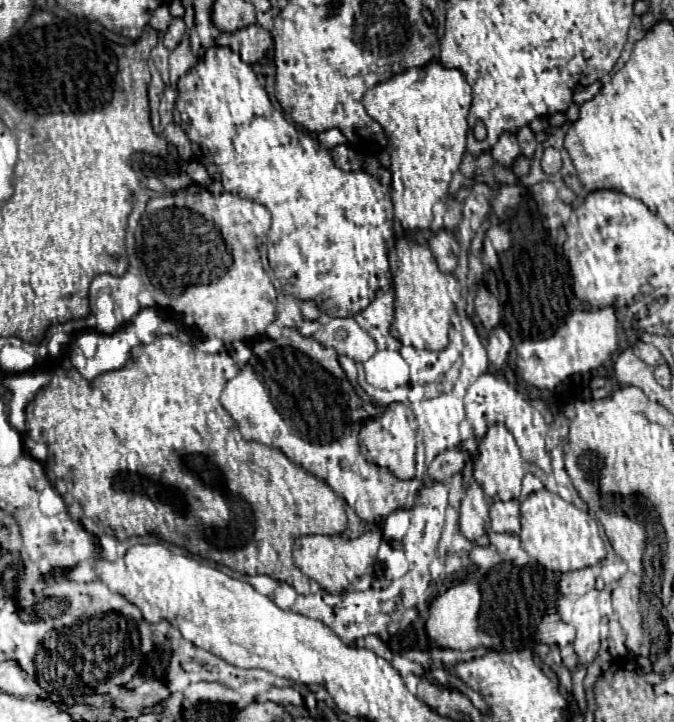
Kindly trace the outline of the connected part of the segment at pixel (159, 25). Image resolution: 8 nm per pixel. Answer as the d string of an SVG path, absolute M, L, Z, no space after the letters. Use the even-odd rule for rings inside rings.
M165 4L160 5L155 12L153 12L149 25L160 33L166 32L172 16L169 12L169 7Z

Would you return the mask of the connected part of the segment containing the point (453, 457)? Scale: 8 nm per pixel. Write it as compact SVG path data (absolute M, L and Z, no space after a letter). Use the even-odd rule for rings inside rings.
M451 448L451 450L443 450L439 456L435 456L435 460L429 464L429 480L431 482L445 482L449 480L453 474L461 472L465 462L469 460L469 456L461 450L461 448Z

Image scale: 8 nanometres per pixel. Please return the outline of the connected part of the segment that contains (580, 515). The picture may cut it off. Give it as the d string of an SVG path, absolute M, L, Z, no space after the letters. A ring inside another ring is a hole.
M545 488L531 494L521 504L521 546L551 572L571 572L599 564L607 554L599 527L587 510L575 508Z

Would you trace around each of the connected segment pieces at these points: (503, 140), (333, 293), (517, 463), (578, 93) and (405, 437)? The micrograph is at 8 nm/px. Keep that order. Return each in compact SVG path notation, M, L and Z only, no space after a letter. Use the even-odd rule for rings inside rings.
M503 132L499 136L499 142L491 148L491 154L493 154L493 158L499 164L503 164L503 166L509 168L513 164L513 160L521 154L521 150L519 150L519 144L517 144L515 136L511 132Z
M211 46L205 54L203 60L197 62L197 66L193 66L177 84L179 90L179 100L177 100L177 108L175 108L175 122L183 126L183 130L187 130L187 134L191 136L193 146L193 160L203 164L209 172L209 176L213 180L219 180L223 184L223 188L231 194L239 194L241 198L249 198L255 200L259 204L265 204L271 210L273 222L271 222L271 230L267 232L267 248L269 248L269 264L273 268L273 272L277 274L277 278L287 280L289 284L289 292L299 298L299 300L313 300L321 312L333 316L333 318L349 318L355 316L357 312L361 312L373 298L375 292L379 290L379 274L387 274L389 270L389 250L393 248L395 242L395 230L393 230L393 204L391 204L391 194L389 194L389 186L383 186L377 178L373 178L371 174L367 174L365 170L357 170L357 172L343 172L341 168L335 168L333 158L329 156L329 150L325 148L317 148L317 144L313 144L313 138L309 138L305 132L299 132L291 122L289 122L282 110L276 109L265 88L259 84L255 72L251 70L249 64L245 64L239 54L235 54L231 48L223 48L223 46ZM189 112L197 118L195 122L189 118Z
M493 424L493 428L489 428L489 432L479 440L473 468L475 468L473 470L475 480L481 484L483 492L488 497L492 498L493 494L497 494L497 498L503 502L519 498L521 478L525 476L525 468L523 468L523 458L519 454L519 448L513 440L513 434L505 428L505 424Z
M600 81L593 82L593 84L589 84L589 86L579 86L579 88L575 90L575 94L573 94L573 100L575 100L577 104L583 104L585 100L591 100L599 90L601 90Z
M391 404L379 418L367 420L361 428L359 442L367 462L387 468L399 480L415 478L415 426L411 424L411 412L405 404Z

